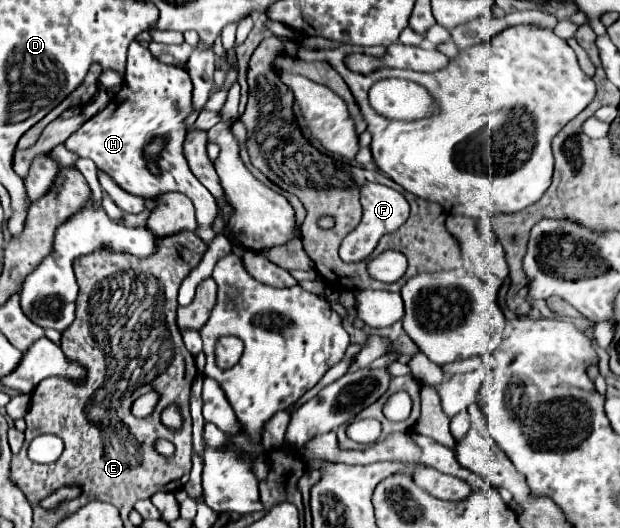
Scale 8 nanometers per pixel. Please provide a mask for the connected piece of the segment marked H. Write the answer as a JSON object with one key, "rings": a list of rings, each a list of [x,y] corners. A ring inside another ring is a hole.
{"rings":[[[133,42],[129,46],[129,56],[127,56],[125,88],[121,88],[111,98],[109,106],[101,114],[87,120],[65,142],[65,146],[83,158],[91,158],[97,164],[97,168],[107,172],[123,190],[127,190],[135,196],[141,196],[145,200],[157,198],[171,190],[187,194],[197,210],[197,222],[199,222],[197,236],[203,242],[211,244],[211,240],[215,238],[215,232],[211,230],[213,218],[217,214],[215,198],[191,174],[187,160],[183,156],[183,142],[187,136],[185,118],[193,112],[193,104],[191,104],[193,94],[191,92],[193,92],[193,84],[191,84],[185,68],[161,64],[151,56],[151,52],[147,48],[143,48],[139,42]],[[153,136],[167,138],[167,146],[157,158],[161,176],[153,176],[147,170],[145,160],[141,158],[145,142]]]}

